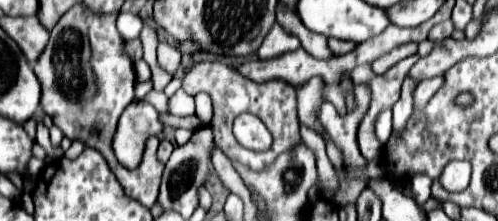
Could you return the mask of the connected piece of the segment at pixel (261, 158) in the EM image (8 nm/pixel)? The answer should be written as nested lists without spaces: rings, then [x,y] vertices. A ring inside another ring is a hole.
[[[202,61],[196,63],[192,69],[188,69],[182,75],[182,89],[188,95],[196,95],[200,91],[210,93],[212,103],[214,103],[214,117],[212,117],[212,133],[214,133],[214,143],[228,155],[228,159],[240,161],[244,165],[248,165],[250,169],[264,169],[270,163],[274,163],[274,159],[292,149],[298,141],[300,141],[300,131],[298,131],[298,113],[296,113],[296,93],[294,87],[272,79],[266,83],[252,83],[250,79],[246,79],[244,75],[240,75],[234,67],[222,63],[222,61]],[[240,113],[252,113],[256,117],[260,117],[260,121],[268,127],[268,131],[272,133],[272,147],[266,151],[252,151],[242,147],[234,133],[232,133],[232,123]]]

